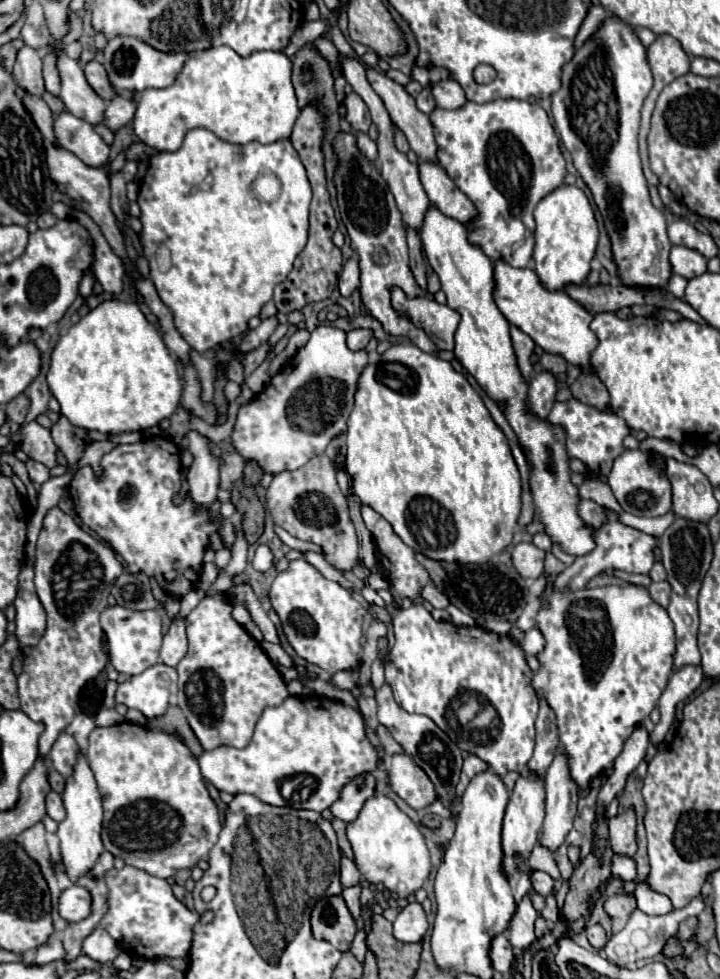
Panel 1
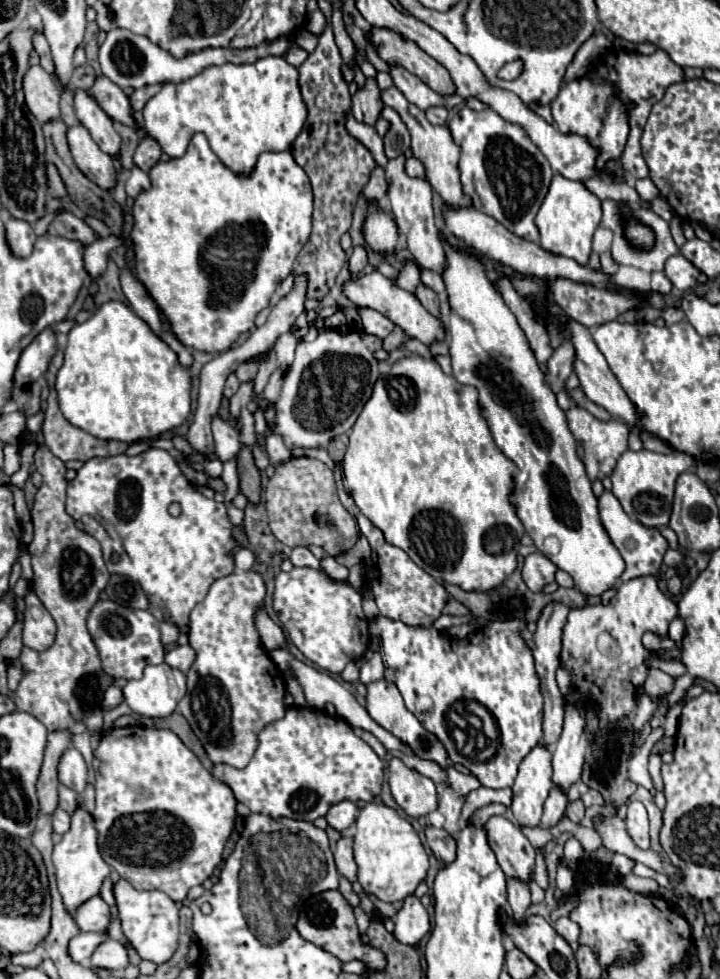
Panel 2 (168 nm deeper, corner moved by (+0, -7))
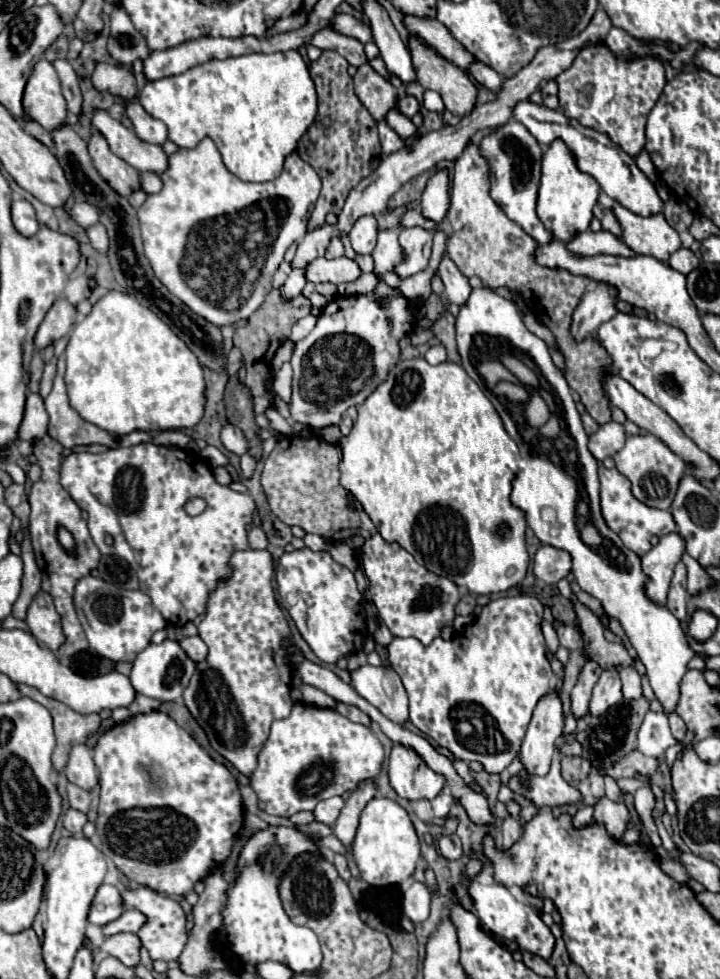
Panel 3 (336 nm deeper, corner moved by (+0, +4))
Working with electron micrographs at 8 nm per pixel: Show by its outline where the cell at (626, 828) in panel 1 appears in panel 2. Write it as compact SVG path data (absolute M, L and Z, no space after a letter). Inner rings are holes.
M633 801L627 805L627 819L625 819L627 831L633 839L633 843L639 849L649 849L649 819L643 803Z

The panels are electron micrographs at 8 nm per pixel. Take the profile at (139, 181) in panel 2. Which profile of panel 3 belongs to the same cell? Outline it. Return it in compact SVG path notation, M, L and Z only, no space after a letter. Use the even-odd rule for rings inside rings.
M153 172L141 174L141 182L143 182L143 190L145 190L147 194L157 194L157 192L163 188L161 178L159 178L157 174L153 174Z

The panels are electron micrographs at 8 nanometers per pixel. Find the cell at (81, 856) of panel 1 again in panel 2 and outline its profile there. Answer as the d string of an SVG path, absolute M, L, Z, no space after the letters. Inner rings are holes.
M81 805L71 815L71 829L61 837L61 843L55 845L53 865L55 865L55 873L57 873L57 887L59 887L59 893L61 893L63 903L69 913L77 905L87 901L89 897L97 895L103 879L111 873L111 867L103 861L99 847L97 847L95 819Z

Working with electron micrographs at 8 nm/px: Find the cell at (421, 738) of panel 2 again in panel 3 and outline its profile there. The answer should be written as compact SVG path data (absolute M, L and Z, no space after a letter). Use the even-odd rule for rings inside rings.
M365 664L351 672L351 688L389 720L397 724L407 720L405 688L401 688L401 678L393 668Z

